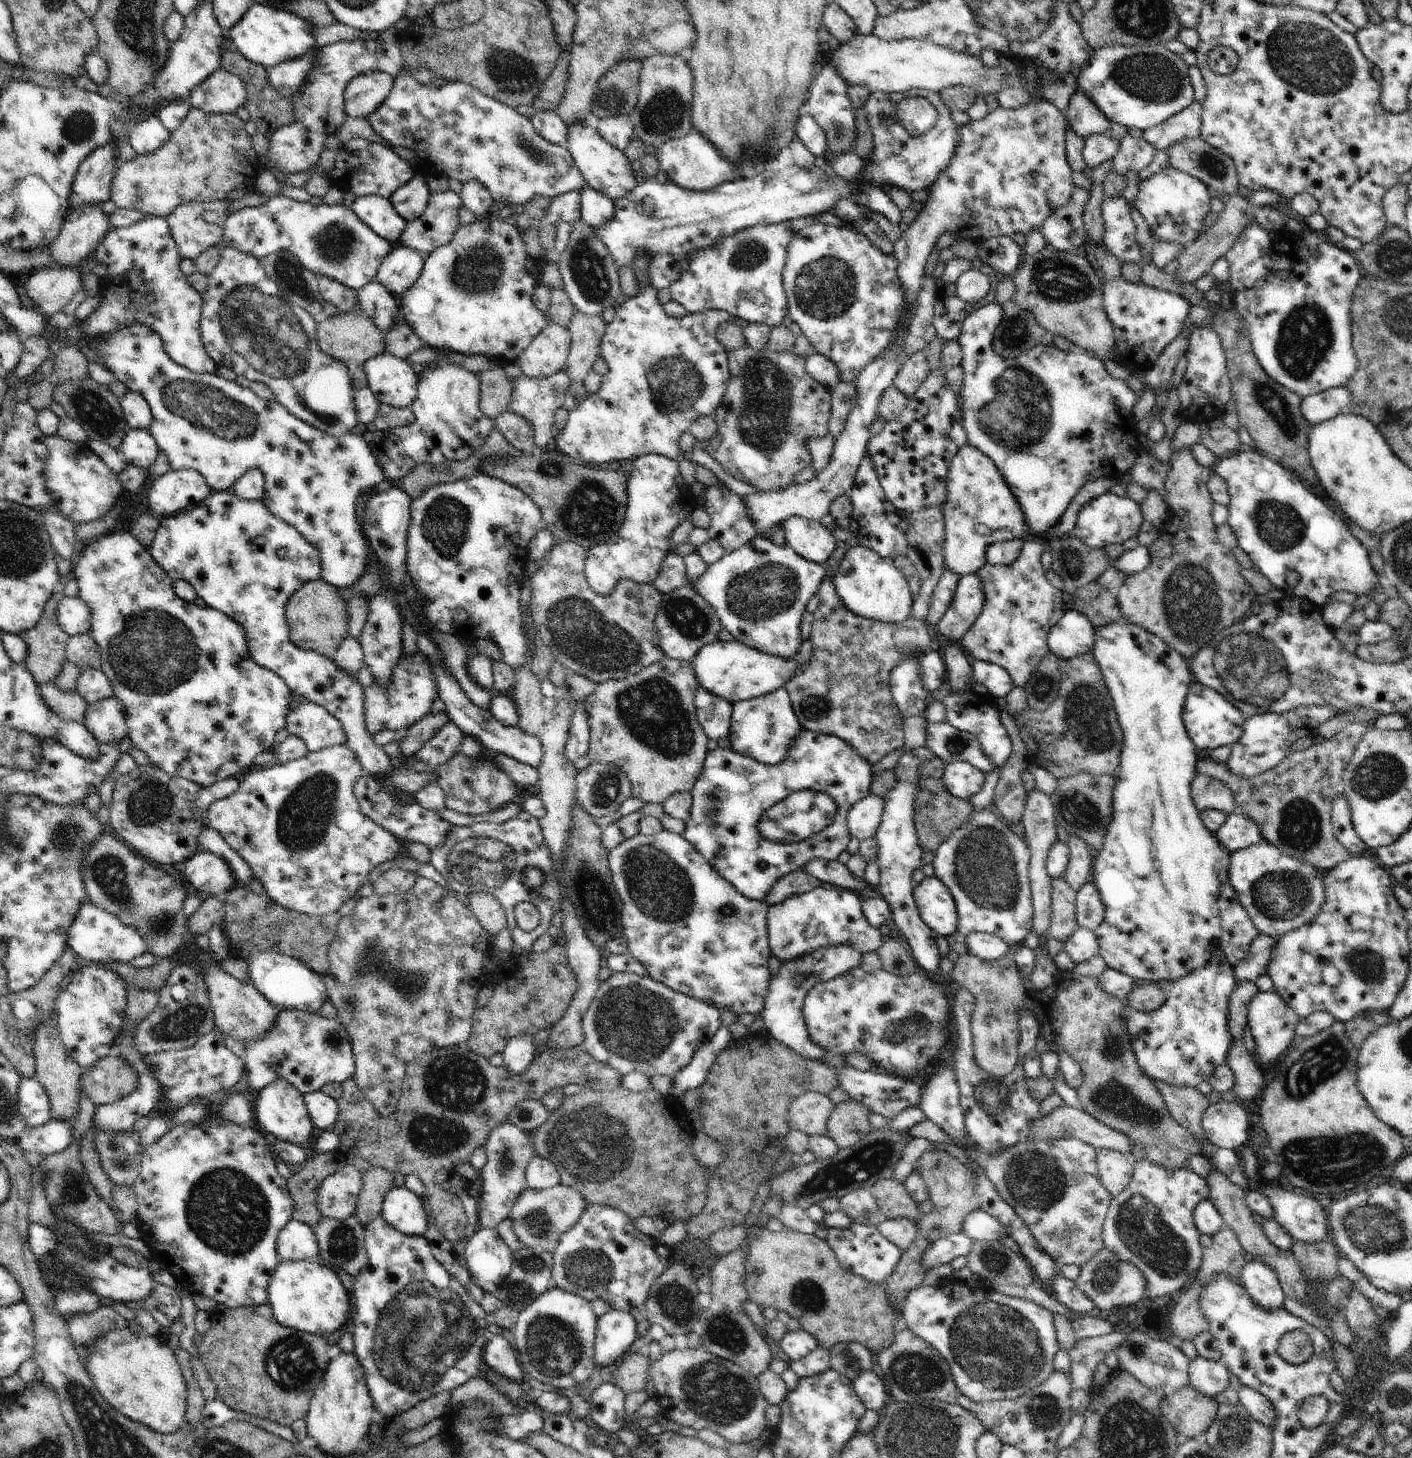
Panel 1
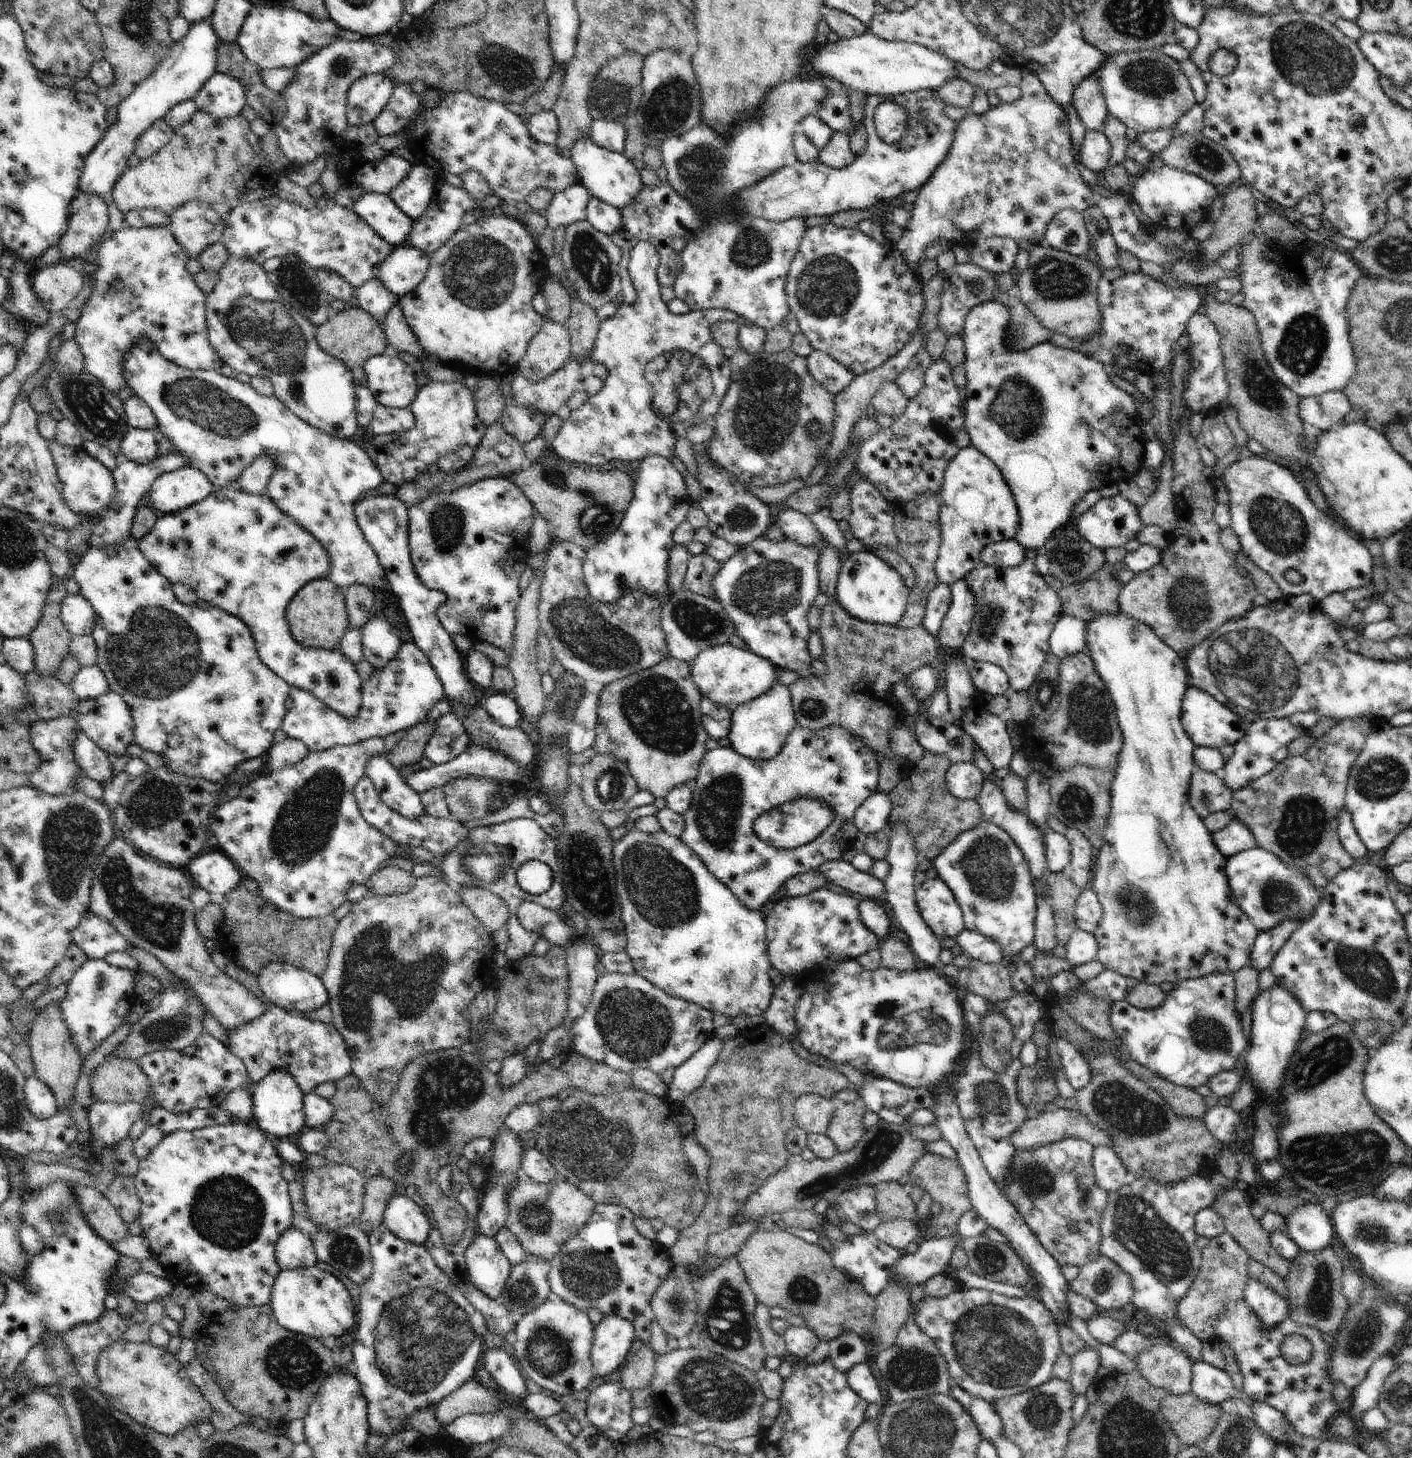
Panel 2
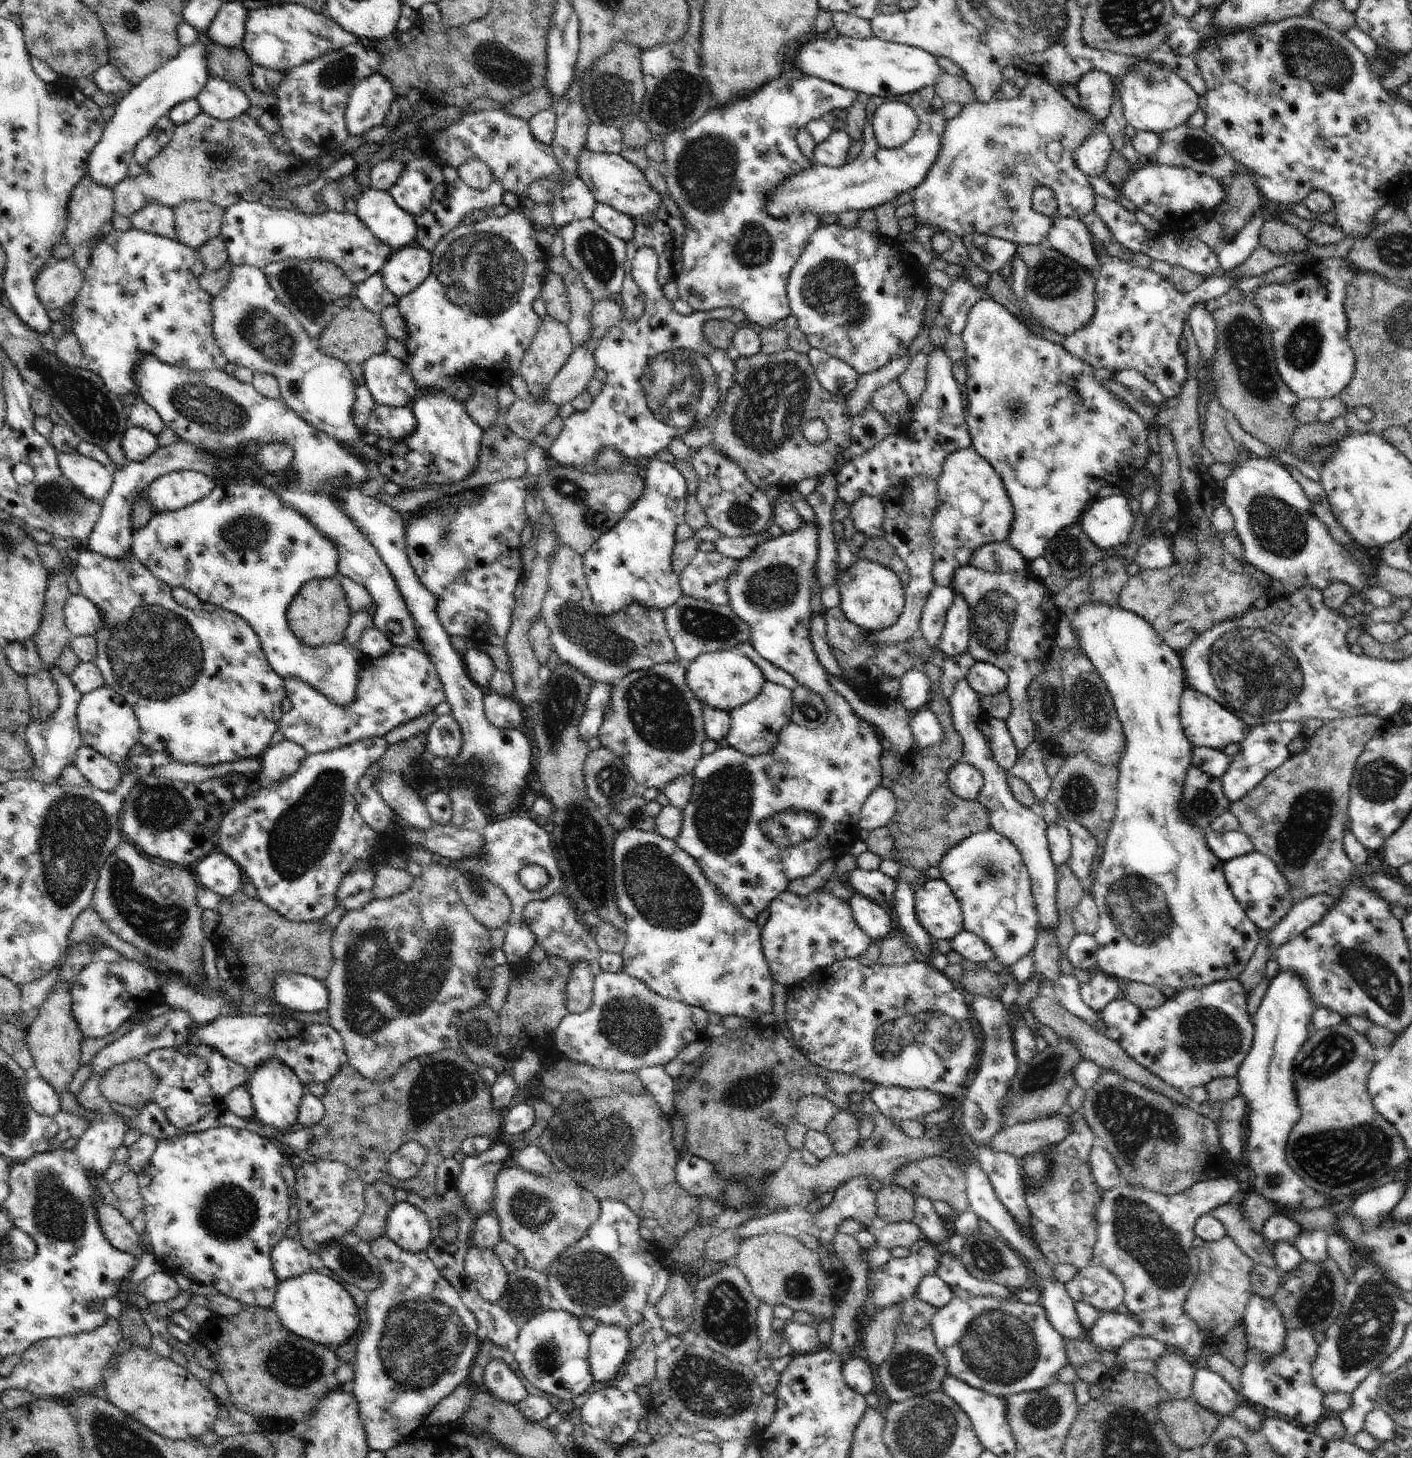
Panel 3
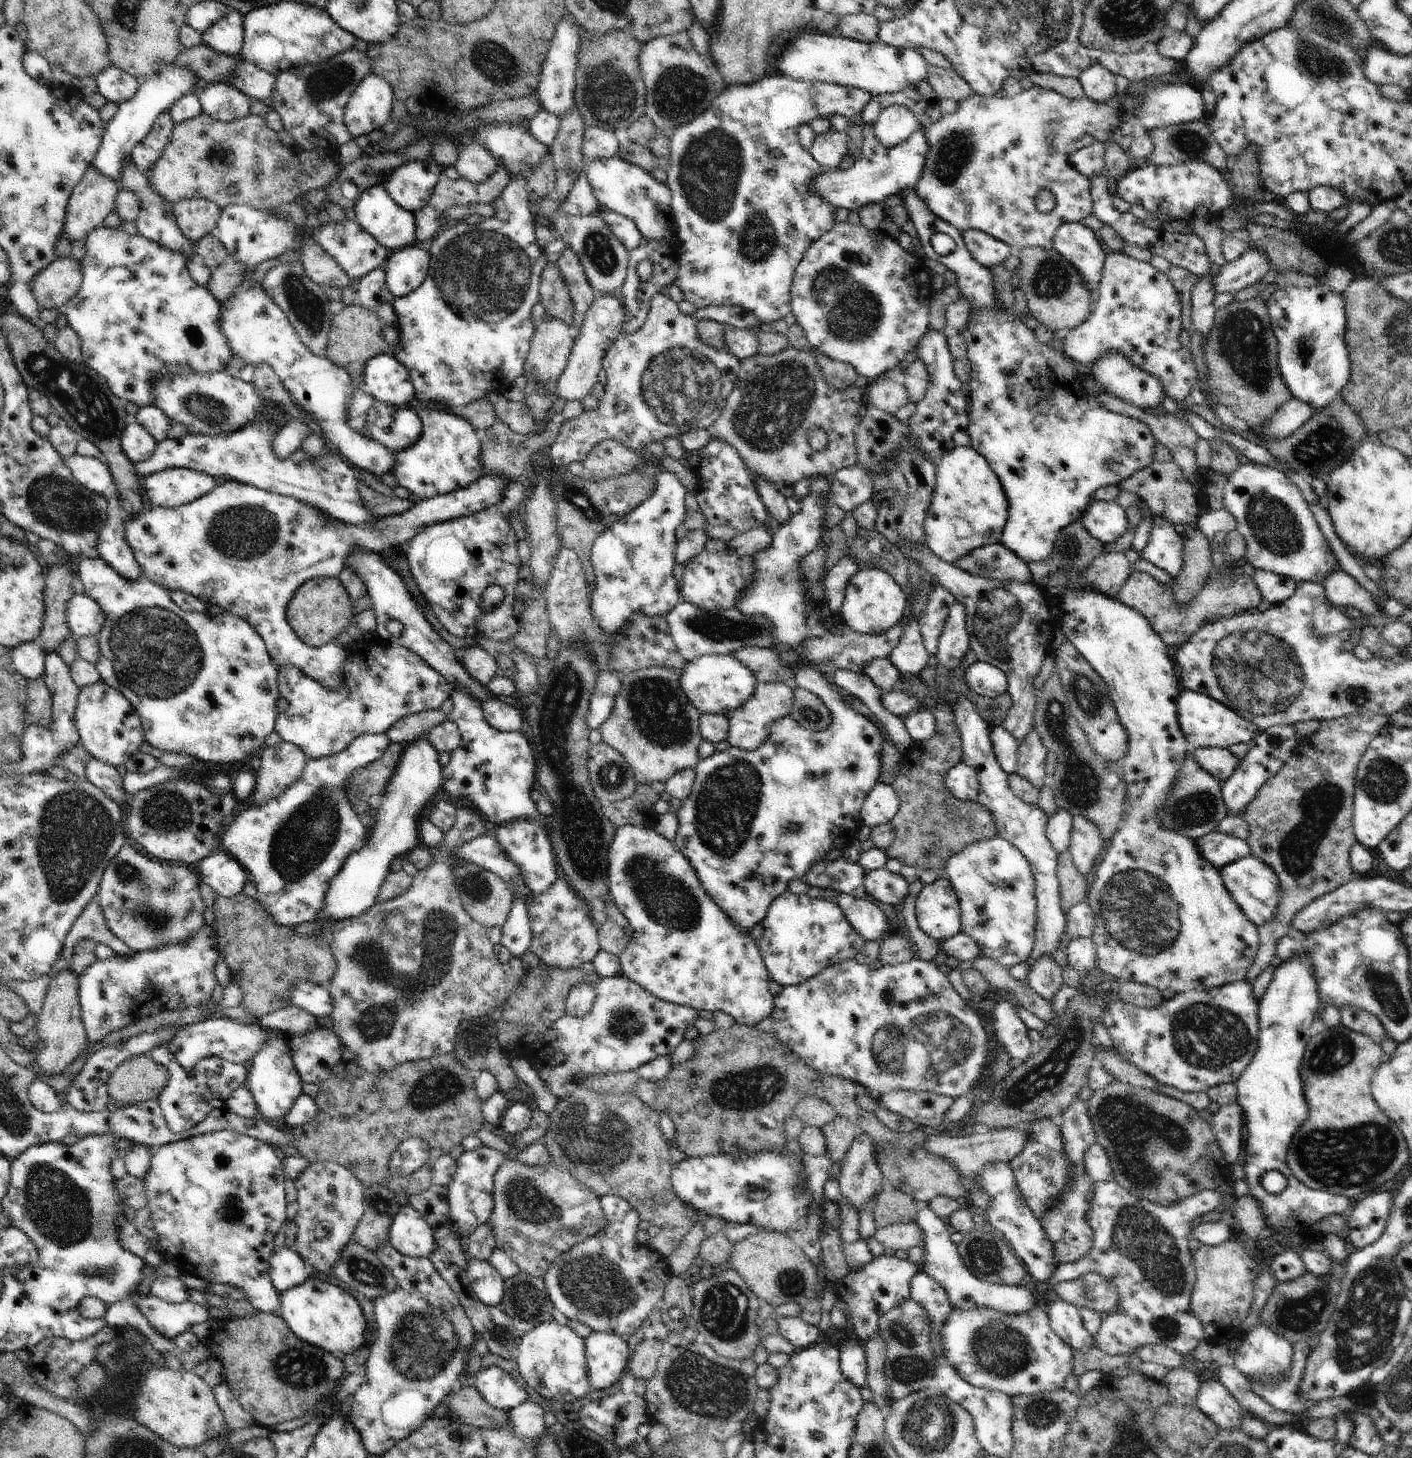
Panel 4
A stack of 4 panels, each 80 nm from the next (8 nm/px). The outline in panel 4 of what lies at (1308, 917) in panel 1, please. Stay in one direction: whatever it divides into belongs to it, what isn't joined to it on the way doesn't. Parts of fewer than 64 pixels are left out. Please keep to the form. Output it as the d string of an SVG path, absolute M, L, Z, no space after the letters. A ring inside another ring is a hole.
M1250 854L1227 864L1219 871L1230 896L1243 910L1250 922L1259 927L1266 924L1274 916L1279 899L1279 880L1274 870L1262 859Z

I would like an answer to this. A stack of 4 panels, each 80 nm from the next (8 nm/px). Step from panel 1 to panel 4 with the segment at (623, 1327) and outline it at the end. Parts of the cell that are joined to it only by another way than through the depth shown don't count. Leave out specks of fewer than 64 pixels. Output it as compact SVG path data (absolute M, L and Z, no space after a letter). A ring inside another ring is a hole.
M592 1331L585 1339L585 1355L591 1390L606 1390L620 1380L624 1368L629 1363L631 1352L627 1341L617 1334Z

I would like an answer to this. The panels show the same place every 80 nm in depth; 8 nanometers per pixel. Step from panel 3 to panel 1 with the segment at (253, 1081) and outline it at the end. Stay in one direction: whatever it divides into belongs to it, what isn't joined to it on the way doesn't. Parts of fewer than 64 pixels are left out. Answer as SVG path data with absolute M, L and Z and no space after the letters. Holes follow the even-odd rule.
M282 1077L272 1078L263 1090L258 1092L256 1098L253 1102L253 1124L260 1128L260 1131L272 1139L284 1139L306 1150L310 1147L317 1130L308 1114L303 1094L291 1082Z

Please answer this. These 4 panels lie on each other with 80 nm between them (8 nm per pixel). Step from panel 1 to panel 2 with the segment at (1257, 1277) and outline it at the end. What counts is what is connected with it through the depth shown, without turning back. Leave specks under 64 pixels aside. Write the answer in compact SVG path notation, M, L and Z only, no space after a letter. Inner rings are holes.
M1250 1278L1247 1282L1244 1296L1246 1306L1252 1313L1256 1314L1258 1320L1265 1329L1276 1328L1280 1323L1283 1323L1284 1320L1287 1319L1289 1304L1286 1302L1285 1298L1282 1295L1273 1292L1259 1281Z

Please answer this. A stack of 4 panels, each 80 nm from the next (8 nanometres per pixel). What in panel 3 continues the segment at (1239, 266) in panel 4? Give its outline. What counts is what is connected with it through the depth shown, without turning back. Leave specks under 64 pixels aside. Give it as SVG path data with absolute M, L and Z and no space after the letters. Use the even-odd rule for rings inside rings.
M1106 257L1097 271L1094 316L1079 331L1065 335L1062 346L1095 369L1134 368L1155 384L1166 399L1178 399L1189 379L1186 353L1178 347L1189 312L1196 303L1220 298L1241 278L1230 273L1214 274L1188 294L1180 294L1168 278L1152 269L1134 266L1132 261L1120 257Z

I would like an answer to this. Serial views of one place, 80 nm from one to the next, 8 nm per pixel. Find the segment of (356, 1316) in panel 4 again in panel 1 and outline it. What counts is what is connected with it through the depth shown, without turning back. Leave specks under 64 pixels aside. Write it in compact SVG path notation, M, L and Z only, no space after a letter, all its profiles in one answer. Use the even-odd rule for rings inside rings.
M316 1260L279 1262L274 1269L267 1292L274 1318L282 1326L312 1333L313 1335L324 1336L326 1333L332 1334L338 1329L346 1328L351 1322L352 1304L348 1291L334 1271L328 1267L321 1266Z

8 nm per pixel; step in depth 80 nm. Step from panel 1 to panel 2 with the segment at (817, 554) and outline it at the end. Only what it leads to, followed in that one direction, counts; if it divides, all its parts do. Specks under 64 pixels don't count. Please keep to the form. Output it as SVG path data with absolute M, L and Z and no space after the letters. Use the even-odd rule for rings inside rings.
M782 509L776 514L773 522L781 528L785 538L796 541L801 545L816 547L818 552L824 546L823 540L826 538L822 537L818 530L815 529L815 526L808 520L808 517L798 512L798 510Z

